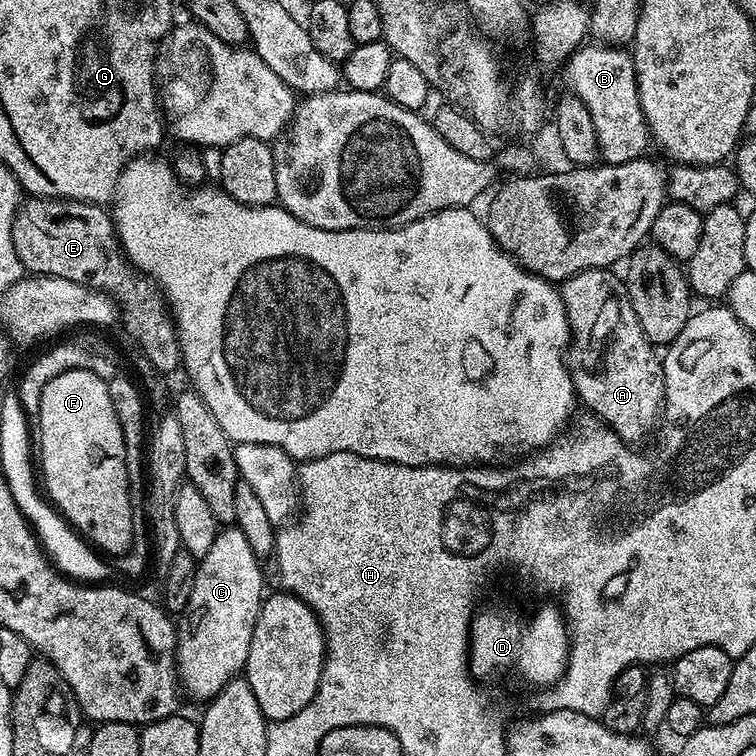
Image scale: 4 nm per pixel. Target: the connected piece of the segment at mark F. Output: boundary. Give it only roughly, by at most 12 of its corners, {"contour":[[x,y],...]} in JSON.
{"contour":[[108,381],[46,382],[38,468],[93,548],[132,546],[122,426]]}

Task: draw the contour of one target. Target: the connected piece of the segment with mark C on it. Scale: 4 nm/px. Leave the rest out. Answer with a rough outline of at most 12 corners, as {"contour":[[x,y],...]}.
{"contour":[[217,531],[178,620],[183,691],[244,671],[266,599],[261,557]]}

